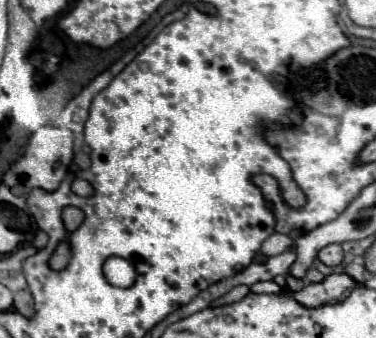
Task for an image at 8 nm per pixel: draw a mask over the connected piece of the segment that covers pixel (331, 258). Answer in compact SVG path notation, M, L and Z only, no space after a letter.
M326 245L320 253L318 253L318 259L324 263L324 265L340 265L342 259L344 259L344 253L342 253L342 247L340 245Z

